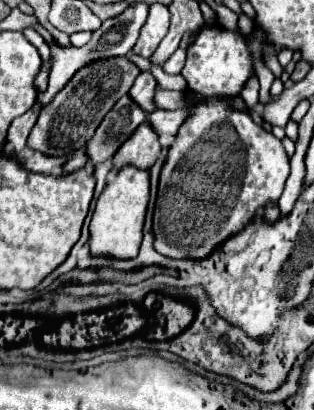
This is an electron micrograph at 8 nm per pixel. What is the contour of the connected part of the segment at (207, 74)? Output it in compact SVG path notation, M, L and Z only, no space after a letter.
M204 26L200 30L196 42L186 50L186 64L182 68L182 76L186 78L188 88L192 92L200 92L206 98L240 94L244 82L252 72L252 58L244 44L244 36L216 26Z

